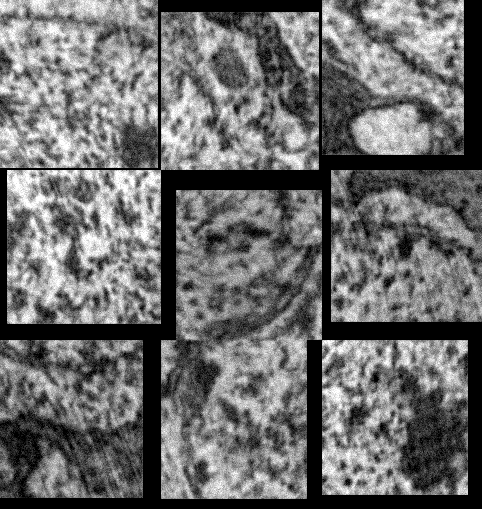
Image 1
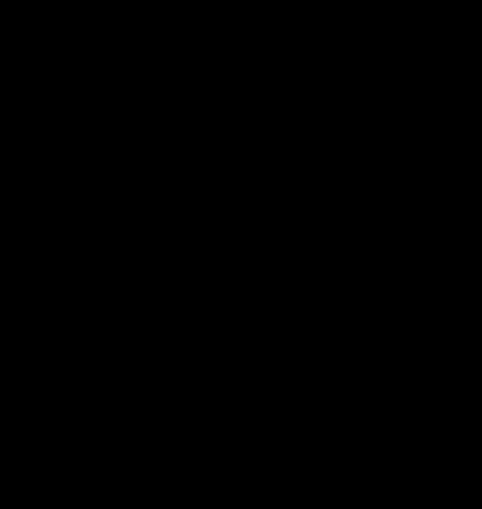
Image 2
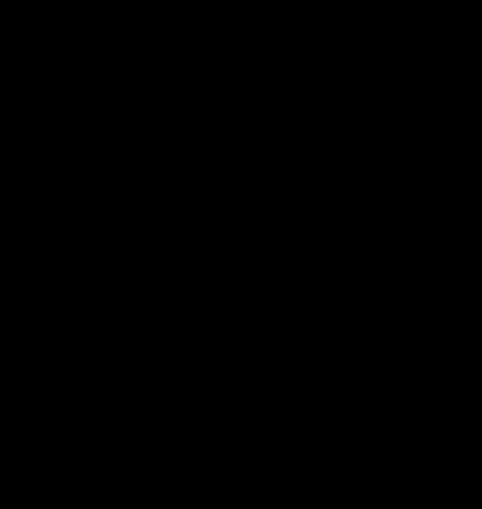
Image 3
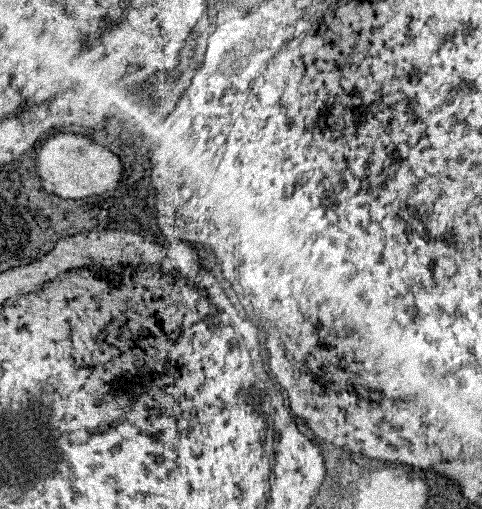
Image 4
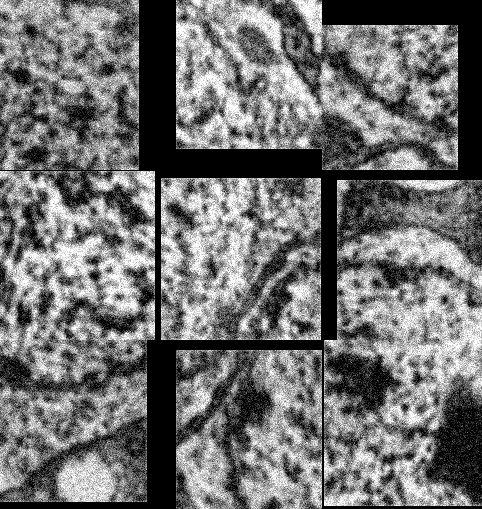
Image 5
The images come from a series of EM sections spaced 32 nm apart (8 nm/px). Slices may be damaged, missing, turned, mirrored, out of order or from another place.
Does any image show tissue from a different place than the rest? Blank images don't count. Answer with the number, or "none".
none

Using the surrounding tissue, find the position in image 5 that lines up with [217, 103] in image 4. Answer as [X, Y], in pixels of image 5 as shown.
[269, 92]

